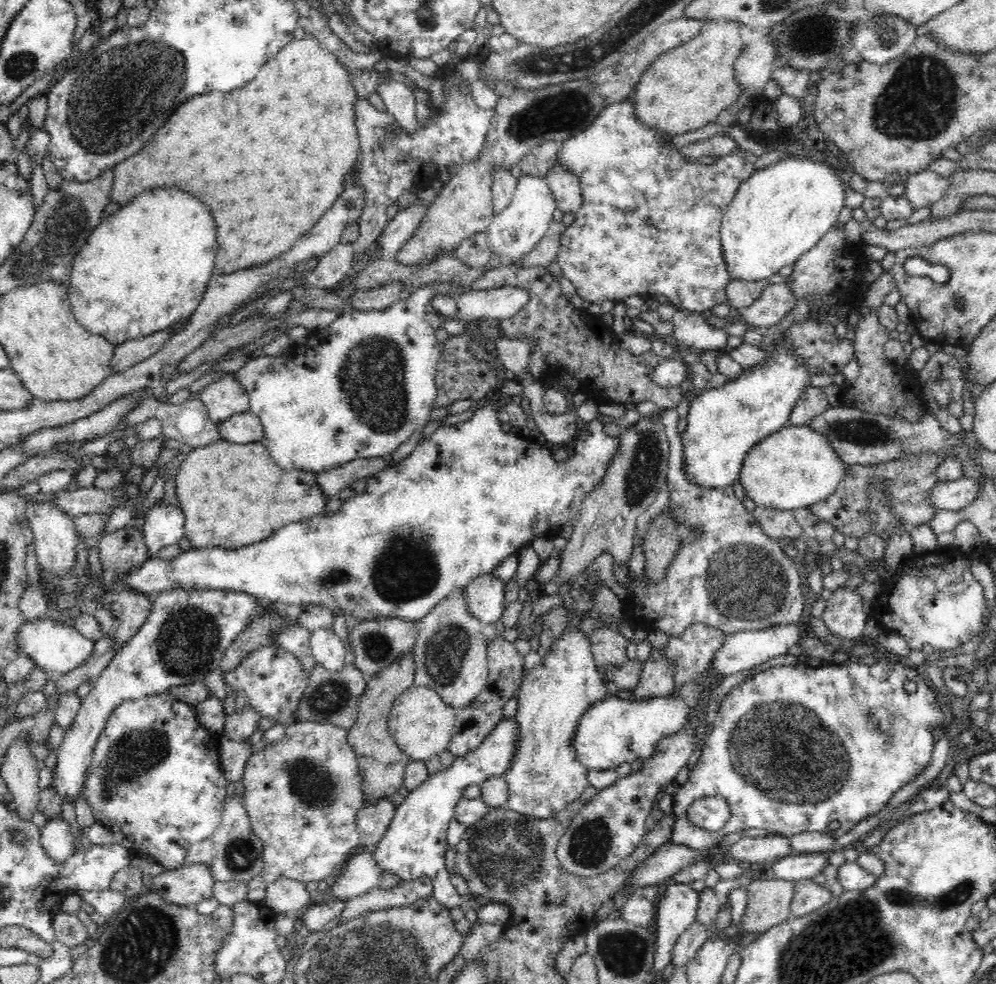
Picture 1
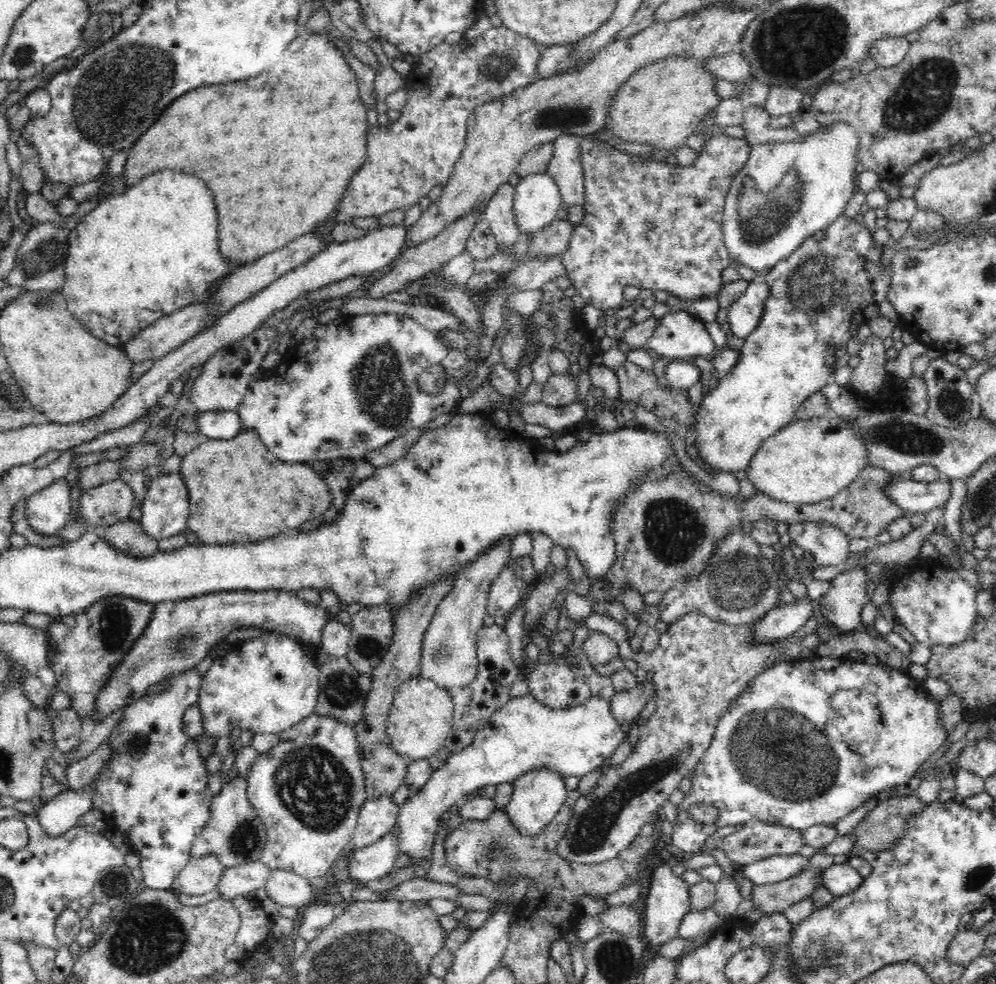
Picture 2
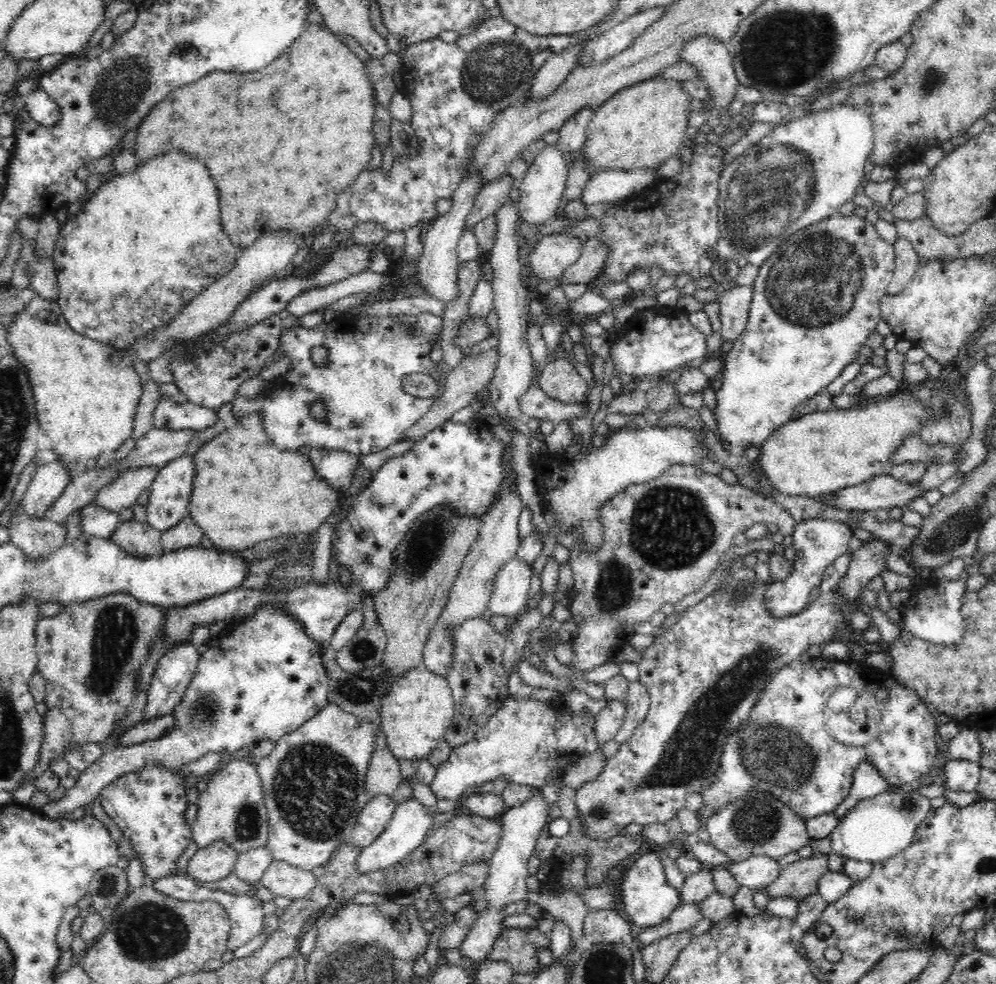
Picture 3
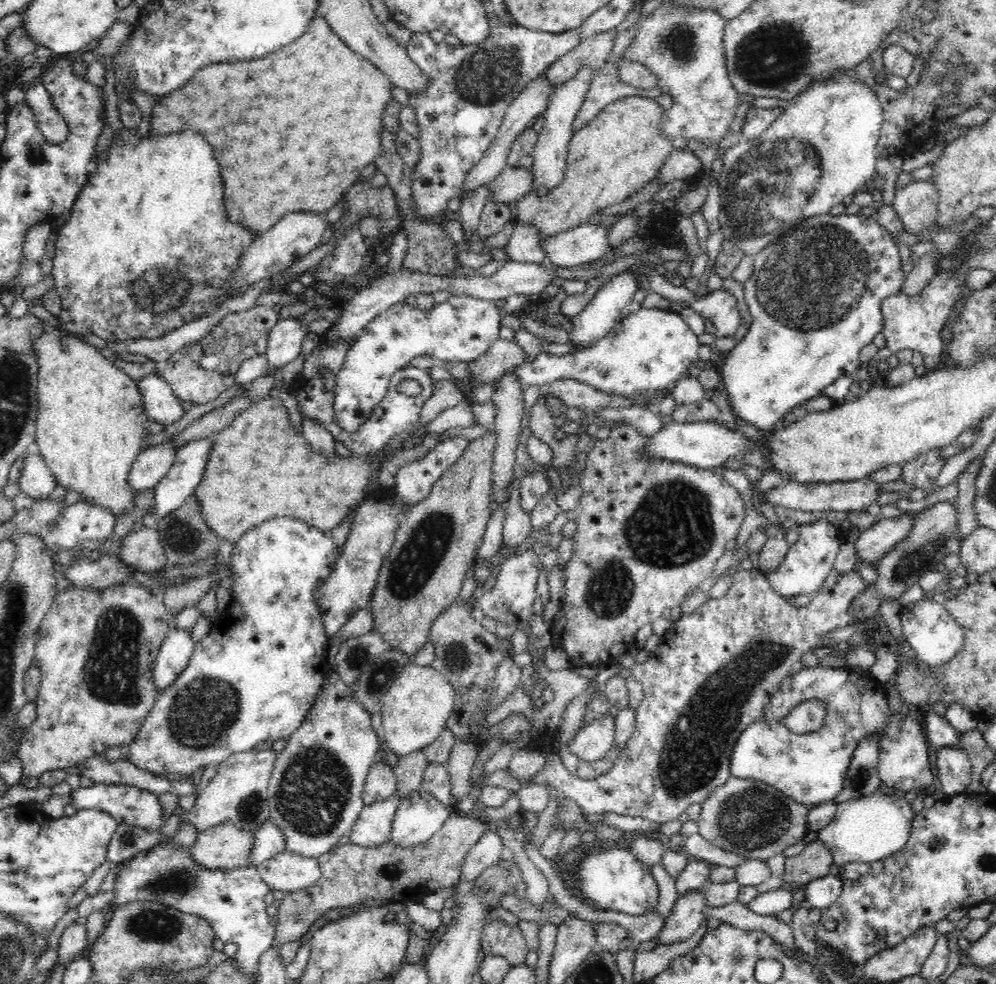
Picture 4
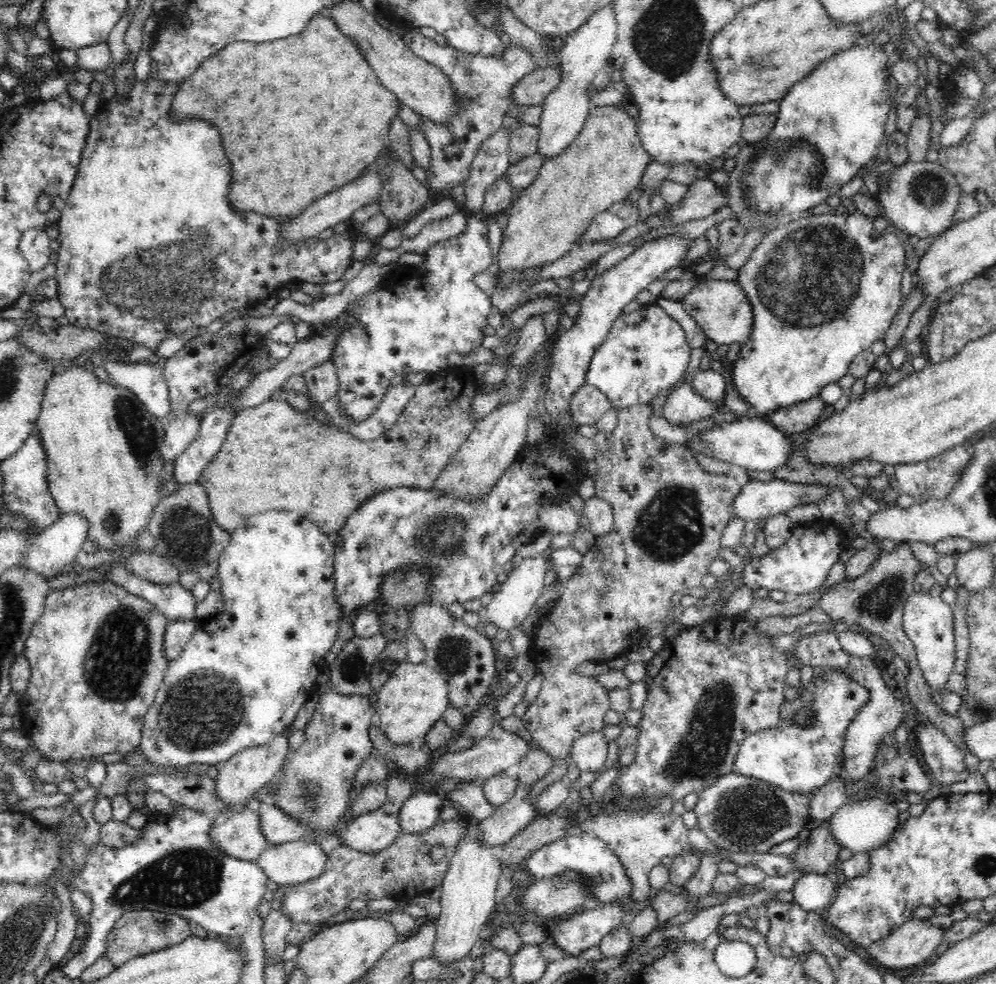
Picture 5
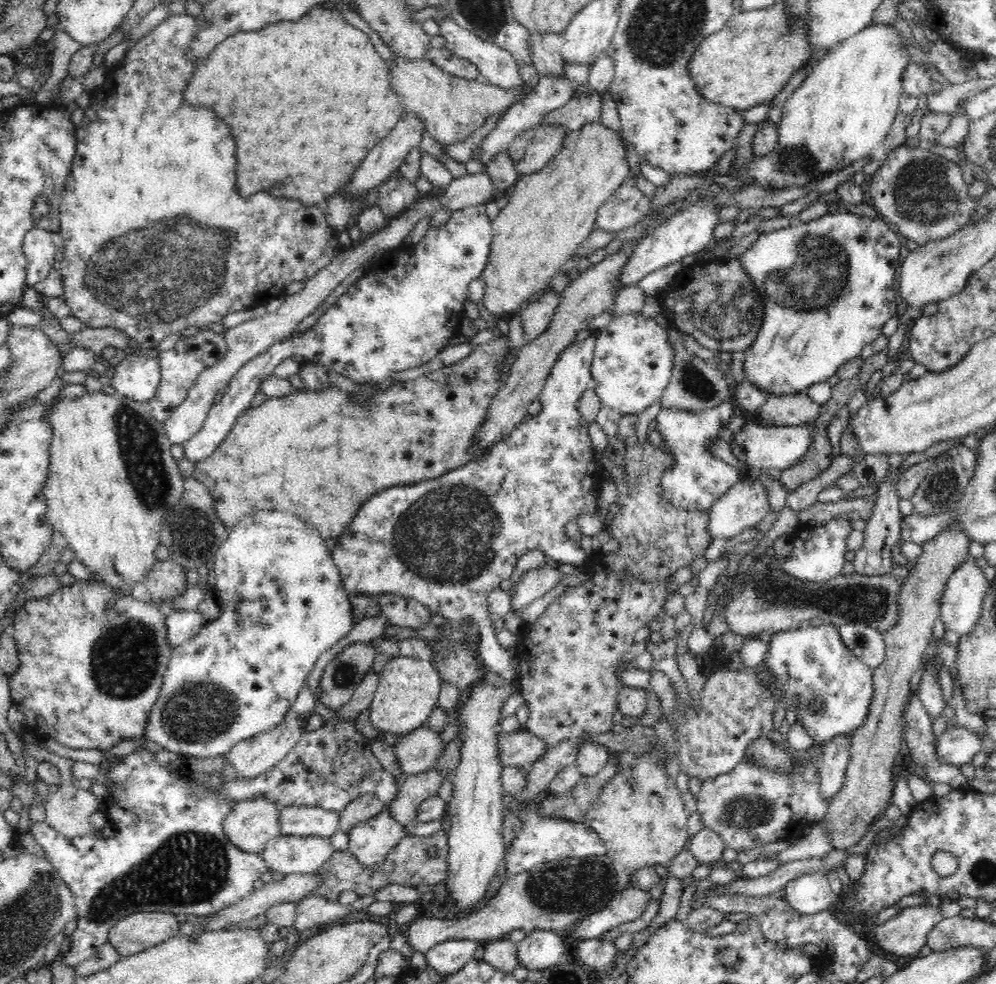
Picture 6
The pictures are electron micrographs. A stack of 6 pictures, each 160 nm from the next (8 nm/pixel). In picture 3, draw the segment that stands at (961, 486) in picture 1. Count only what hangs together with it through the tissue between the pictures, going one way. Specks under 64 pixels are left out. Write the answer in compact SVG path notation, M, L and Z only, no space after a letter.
M886 472L869 478L866 482L847 486L832 494L822 495L822 505L832 506L847 511L871 511L894 506L907 508L911 501L924 497L926 492L915 483L900 482Z

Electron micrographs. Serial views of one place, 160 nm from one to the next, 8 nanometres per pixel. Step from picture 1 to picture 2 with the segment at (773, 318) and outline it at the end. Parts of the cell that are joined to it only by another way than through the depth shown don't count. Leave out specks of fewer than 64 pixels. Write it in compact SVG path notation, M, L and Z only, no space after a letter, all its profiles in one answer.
M762 280L749 282L750 286L743 291L738 300L732 302L727 308L727 320L732 330L733 336L736 338L746 338L758 326L765 309L765 302L770 298L772 292L771 287Z

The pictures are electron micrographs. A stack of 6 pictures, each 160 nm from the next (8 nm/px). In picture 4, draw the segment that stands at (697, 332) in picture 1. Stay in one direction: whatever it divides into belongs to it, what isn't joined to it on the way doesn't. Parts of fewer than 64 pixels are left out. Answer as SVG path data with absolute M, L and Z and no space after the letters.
M641 308L637 312L622 315L621 319L614 325L612 331L606 336L597 340L590 348L564 354L564 356L554 356L545 352L540 352L532 362L523 363L515 370L515 376L527 387L546 387L554 380L560 378L571 378L585 382L603 393L613 394L623 397L643 397L654 392L667 392L672 385L680 378L694 372L694 365L699 360L698 349L700 348L698 336L688 327L685 316L672 310L658 308Z

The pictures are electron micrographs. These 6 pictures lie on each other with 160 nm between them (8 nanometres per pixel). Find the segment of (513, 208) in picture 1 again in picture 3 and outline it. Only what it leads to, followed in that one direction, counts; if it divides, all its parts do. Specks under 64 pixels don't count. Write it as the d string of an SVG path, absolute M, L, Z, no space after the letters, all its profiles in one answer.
M545 144L541 151L535 156L528 172L519 182L521 192L519 208L520 219L523 223L541 226L549 220L555 219L556 210L560 204L560 198L566 188L566 178L568 176L568 163L564 155L560 153L557 145Z

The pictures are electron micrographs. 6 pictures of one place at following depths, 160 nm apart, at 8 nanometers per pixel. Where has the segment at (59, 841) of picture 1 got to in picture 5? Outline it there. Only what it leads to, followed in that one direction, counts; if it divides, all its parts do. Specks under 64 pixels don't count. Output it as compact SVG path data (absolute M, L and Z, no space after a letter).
M270 510L264 514L254 514L236 530L233 530L230 536L228 546L222 550L217 560L217 577L221 582L220 593L224 606L214 619L198 620L196 632L182 650L181 655L168 663L162 688L156 695L154 705L146 713L139 745L140 750L148 762L166 767L168 773L172 772L173 768L186 768L192 764L217 766L242 752L242 749L264 746L276 734L289 728L308 698L313 694L318 694L318 688L315 686L316 677L326 668L323 663L324 654L328 654L338 636L338 630L340 630L340 622L343 617L342 607L334 593L333 577L336 543L332 543L328 539L328 534L316 523L304 518L304 515L300 513Z

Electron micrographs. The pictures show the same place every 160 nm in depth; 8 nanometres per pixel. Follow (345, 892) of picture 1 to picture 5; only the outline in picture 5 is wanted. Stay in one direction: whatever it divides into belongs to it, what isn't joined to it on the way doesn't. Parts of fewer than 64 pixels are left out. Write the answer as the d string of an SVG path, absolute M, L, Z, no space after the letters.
M437 791L413 793L400 810L401 834L422 834L434 828L447 800Z

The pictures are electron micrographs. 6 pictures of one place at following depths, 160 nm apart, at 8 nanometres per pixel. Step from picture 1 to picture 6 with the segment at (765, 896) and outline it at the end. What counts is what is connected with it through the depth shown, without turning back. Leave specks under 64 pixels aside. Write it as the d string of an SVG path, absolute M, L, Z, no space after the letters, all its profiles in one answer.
M944 529L940 531L934 538L931 538L929 541L921 544L922 554L917 558L917 561L913 564L912 569L909 570L909 574L906 577L902 577L901 579L901 589L898 593L898 620L897 623L892 626L891 629L888 629L886 633L883 635L885 642L885 659L877 669L873 669L873 681L874 681L874 694L872 698L872 702L870 704L870 712L868 712L868 718L866 718L866 722L864 722L864 726L862 728L858 728L856 732L852 735L851 738L851 758L849 764L847 765L846 772L846 780L844 780L844 785L842 788L833 796L830 804L828 804L828 812L826 812L826 816L824 816L824 823L826 823L827 830L829 830L829 836L831 837L831 844L834 850L848 850L849 848L858 844L861 839L869 832L869 825L874 821L874 818L882 812L882 810L889 807L891 798L893 795L893 788L896 782L894 777L894 760L896 759L899 751L901 749L901 744L904 742L903 733L905 728L904 716L905 709L909 702L909 697L911 696L910 689L910 678L912 678L912 674L916 672L916 670L922 668L922 656L924 656L924 652L926 652L926 648L928 648L928 644L930 644L930 640L932 640L932 630L936 628L936 617L939 616L939 608L940 603L938 603L938 599L941 598L943 592L945 591L945 586L950 575L962 564L962 562L969 559L968 557L968 548L970 548L970 537L964 533L962 529Z

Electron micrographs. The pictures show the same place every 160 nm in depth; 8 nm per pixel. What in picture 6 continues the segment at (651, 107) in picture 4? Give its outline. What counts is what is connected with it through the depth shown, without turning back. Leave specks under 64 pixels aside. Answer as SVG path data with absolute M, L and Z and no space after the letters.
M601 121L590 122L590 124L582 126L580 130L572 132L568 131L566 138L564 138L564 142L562 142L562 148L560 148L558 154L556 154L545 167L542 167L536 172L531 172L530 174L520 174L516 184L514 184L513 188L510 190L508 204L500 210L496 219L491 222L493 229L493 242L490 248L488 264L486 264L484 272L482 272L482 280L484 280L484 284L486 285L482 301L486 310L494 317L507 312L514 312L514 310L518 310L518 307L522 306L522 304L524 304L524 302L526 302L534 293L540 294L542 290L551 287L552 279L556 277L560 268L562 268L562 266L564 266L566 262L572 258L572 256L577 254L579 247L595 230L595 219L597 218L597 211L600 209L600 206L602 206L602 204L604 204L615 193L615 190L618 190L618 187L622 183L627 182L630 176L632 176L632 173L630 172L630 166L626 161L626 151L624 149L624 145L622 145L621 137L618 137L616 133L602 125Z

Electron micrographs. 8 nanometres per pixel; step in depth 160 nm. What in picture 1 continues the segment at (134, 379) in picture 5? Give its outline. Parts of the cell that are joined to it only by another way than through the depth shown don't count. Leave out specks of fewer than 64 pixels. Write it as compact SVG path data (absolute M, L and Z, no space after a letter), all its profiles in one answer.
M249 410L232 414L224 422L216 423L220 436L228 442L246 444L247 442L263 442L264 429L260 419Z

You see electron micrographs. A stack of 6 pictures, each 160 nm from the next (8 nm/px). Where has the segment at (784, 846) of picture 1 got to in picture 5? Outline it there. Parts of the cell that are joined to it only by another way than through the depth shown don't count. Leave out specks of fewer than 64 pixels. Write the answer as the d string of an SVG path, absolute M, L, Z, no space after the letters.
M727 773L698 793L694 811L697 828L724 851L768 853L772 847L797 838L810 819L810 794L800 794L742 774Z

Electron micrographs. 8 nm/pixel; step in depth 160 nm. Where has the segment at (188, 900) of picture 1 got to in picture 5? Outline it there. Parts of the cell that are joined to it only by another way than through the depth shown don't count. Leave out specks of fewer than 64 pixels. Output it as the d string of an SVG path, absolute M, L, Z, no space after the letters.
M248 807L216 814L209 834L218 849L240 860L257 861L270 846L262 832L259 811Z

